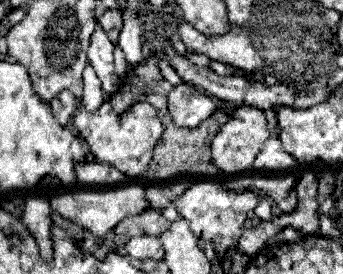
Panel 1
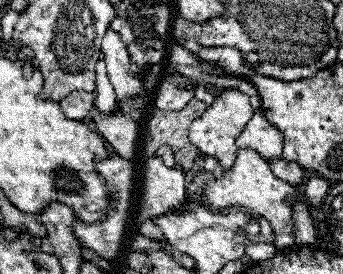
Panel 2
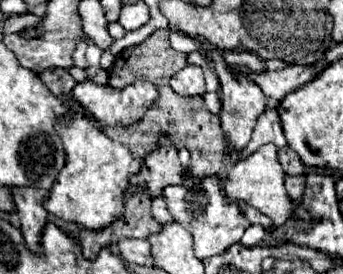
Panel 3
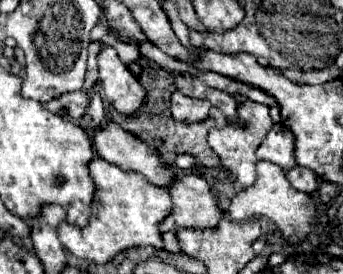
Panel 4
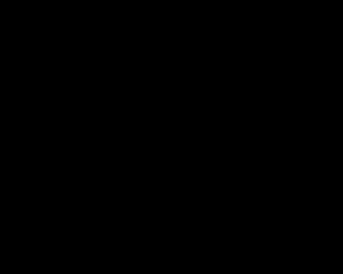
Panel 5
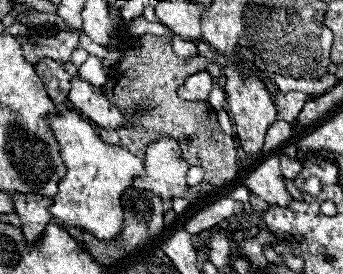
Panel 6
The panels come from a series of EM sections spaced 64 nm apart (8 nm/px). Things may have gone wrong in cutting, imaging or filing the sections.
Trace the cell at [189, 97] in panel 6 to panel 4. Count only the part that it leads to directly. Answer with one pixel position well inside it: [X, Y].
[186, 110]

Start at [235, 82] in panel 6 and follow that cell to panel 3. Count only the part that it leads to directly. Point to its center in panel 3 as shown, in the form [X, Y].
[242, 101]

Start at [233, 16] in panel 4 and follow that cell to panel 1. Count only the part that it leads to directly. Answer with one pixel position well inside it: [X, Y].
[209, 17]

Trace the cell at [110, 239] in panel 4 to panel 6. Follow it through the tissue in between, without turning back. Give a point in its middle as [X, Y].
[89, 198]

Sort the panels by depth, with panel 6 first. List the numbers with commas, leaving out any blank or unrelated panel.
6, 3, 1, 2, 4

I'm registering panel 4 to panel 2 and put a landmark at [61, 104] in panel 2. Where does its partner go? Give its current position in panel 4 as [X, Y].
[48, 100]

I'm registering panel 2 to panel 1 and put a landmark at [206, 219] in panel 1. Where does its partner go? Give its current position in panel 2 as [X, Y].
[188, 231]

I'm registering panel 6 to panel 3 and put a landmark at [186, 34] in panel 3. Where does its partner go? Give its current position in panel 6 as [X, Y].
[190, 44]

